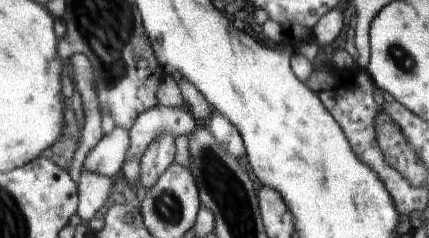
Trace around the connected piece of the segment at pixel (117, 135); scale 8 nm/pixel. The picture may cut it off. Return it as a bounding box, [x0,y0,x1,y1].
[84,125,129,177]

